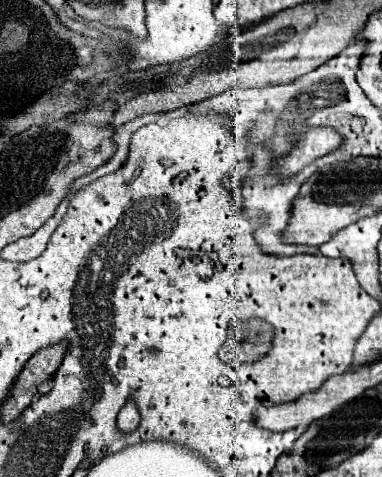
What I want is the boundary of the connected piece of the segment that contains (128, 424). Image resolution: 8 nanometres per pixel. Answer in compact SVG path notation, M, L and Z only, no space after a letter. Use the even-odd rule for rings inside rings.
M132 398L120 408L116 424L118 424L118 430L122 430L124 434L134 432L138 428L138 424L140 424L140 410L138 410L138 406L136 406L136 402Z

